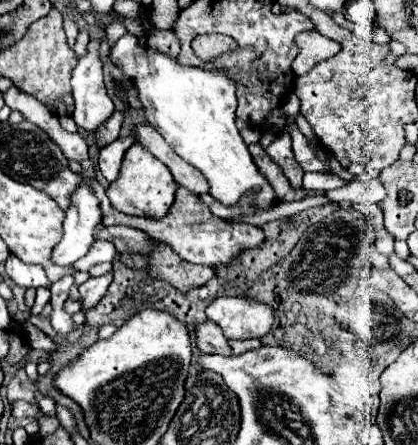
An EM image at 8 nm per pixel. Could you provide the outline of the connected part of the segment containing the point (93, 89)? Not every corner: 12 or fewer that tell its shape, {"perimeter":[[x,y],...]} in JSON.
{"perimeter":[[98,38],[72,72],[72,118],[96,138],[114,112]]}

